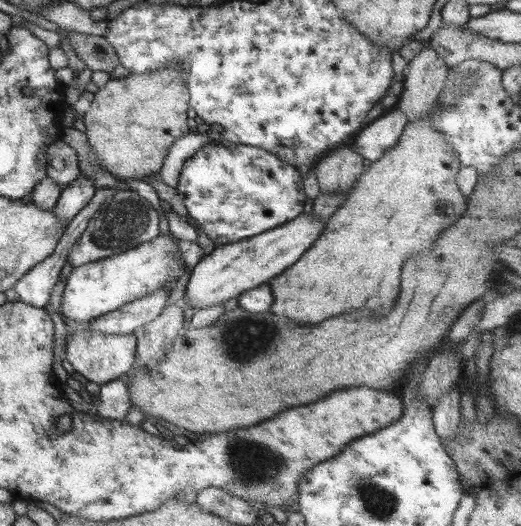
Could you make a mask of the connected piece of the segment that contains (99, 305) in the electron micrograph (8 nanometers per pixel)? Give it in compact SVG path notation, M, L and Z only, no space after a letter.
M172 234L157 235L151 241L113 257L73 268L62 294L60 314L66 321L93 321L119 309L121 305L145 297L145 294L156 293L157 289L171 291L174 287L172 283L177 282L187 268L177 239Z

